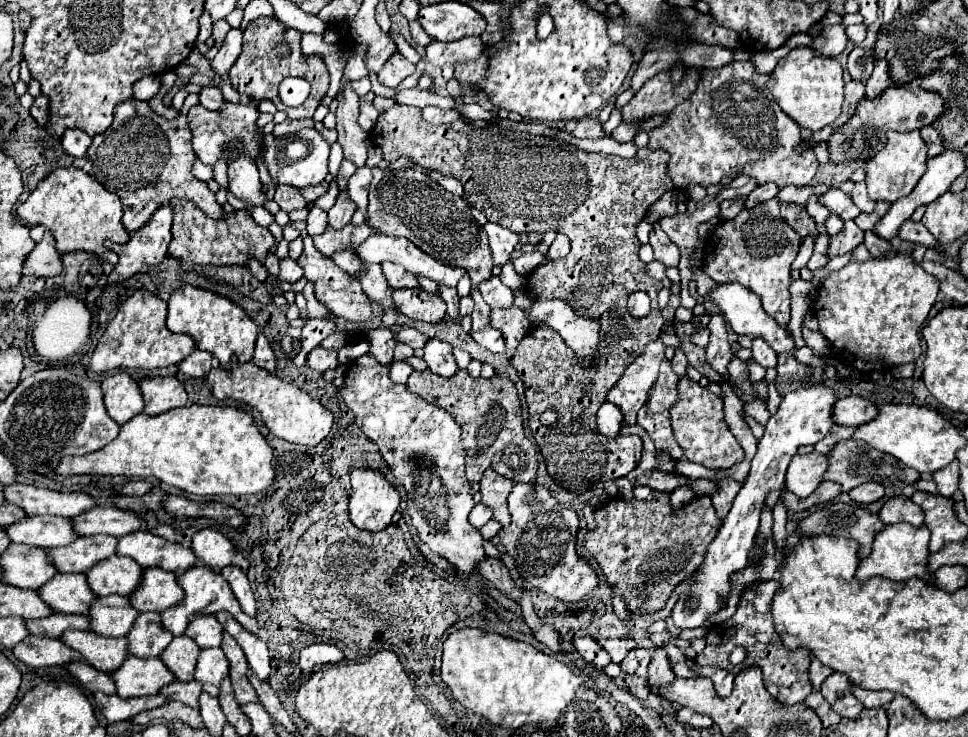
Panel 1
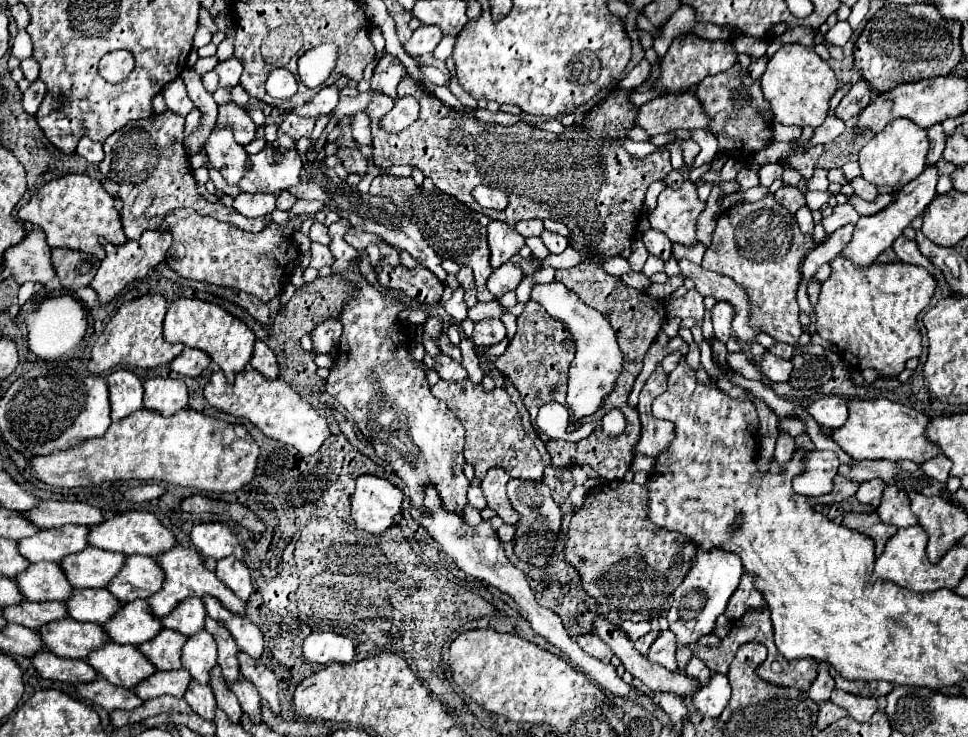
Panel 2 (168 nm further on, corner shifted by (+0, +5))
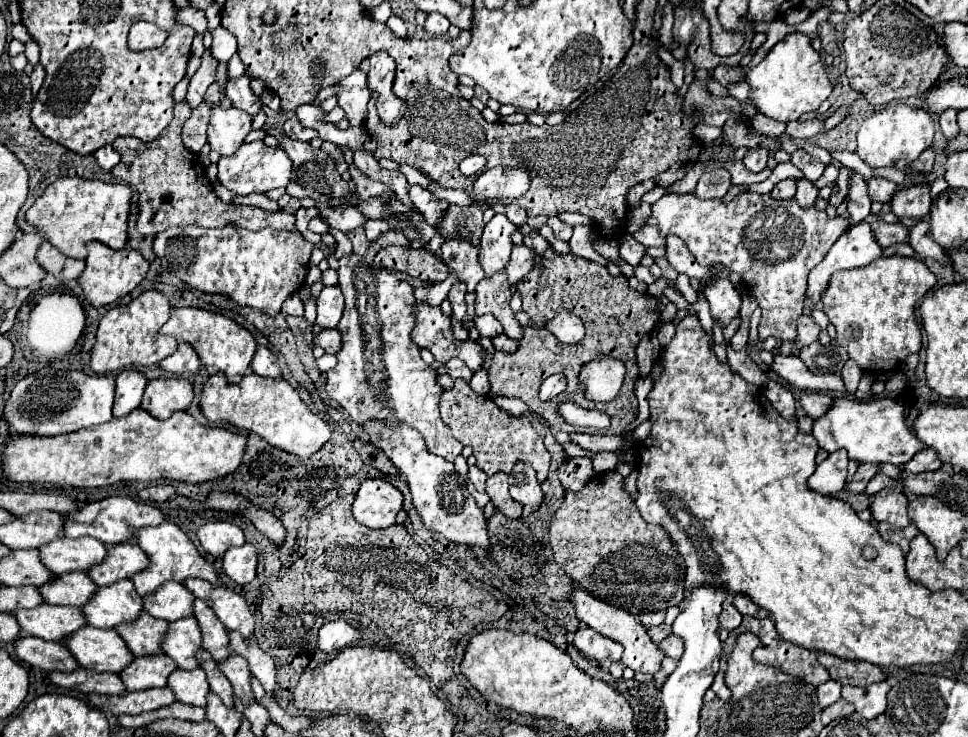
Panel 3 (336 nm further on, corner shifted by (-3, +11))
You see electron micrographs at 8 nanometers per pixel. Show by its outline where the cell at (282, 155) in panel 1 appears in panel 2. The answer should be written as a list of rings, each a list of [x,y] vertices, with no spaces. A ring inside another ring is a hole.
[[[289,135],[267,143],[257,155],[249,155],[251,169],[237,183],[241,193],[273,193],[299,183],[301,157]]]

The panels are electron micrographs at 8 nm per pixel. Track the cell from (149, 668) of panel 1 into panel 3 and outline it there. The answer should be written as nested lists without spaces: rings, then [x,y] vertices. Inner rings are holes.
[[[82,629],[82,633],[74,633],[66,641],[66,647],[82,667],[98,673],[122,673],[134,661],[134,655],[114,629]]]

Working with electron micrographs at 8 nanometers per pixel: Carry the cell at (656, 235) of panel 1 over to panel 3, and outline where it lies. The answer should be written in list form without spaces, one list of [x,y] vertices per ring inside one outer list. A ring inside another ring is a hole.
[[[644,225],[634,233],[634,239],[644,247],[666,247],[666,237],[658,231],[656,225]]]

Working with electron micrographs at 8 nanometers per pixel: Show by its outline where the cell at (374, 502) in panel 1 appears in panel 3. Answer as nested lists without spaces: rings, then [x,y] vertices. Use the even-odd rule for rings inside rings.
[[[364,479],[352,505],[356,521],[370,529],[384,529],[394,525],[396,513],[400,509],[402,493],[384,479]]]

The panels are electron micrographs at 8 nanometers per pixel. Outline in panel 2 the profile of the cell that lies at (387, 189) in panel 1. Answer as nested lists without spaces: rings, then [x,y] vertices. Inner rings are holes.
[[[379,175],[373,179],[369,193],[389,197],[423,231],[423,237],[427,239],[427,243],[431,243],[431,247],[435,247],[435,251],[441,259],[451,259],[455,263],[471,267],[475,273],[479,301],[495,301],[495,295],[491,295],[487,291],[487,279],[493,273],[493,269],[489,265],[487,233],[485,233],[485,227],[479,225],[479,215],[473,209],[469,209],[465,203],[457,201],[455,197],[439,191],[437,187],[433,187],[433,189],[417,187],[411,177]]]

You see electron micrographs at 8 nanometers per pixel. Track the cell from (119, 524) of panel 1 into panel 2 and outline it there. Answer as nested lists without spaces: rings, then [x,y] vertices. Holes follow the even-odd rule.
[[[39,501],[39,507],[23,511],[21,517],[27,517],[39,529],[61,527],[65,523],[73,525],[97,525],[103,521],[101,509],[87,503],[69,503],[69,501]]]

